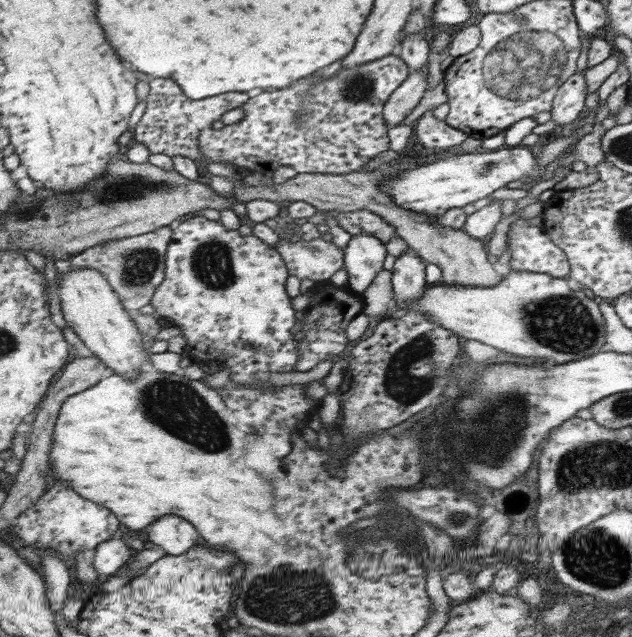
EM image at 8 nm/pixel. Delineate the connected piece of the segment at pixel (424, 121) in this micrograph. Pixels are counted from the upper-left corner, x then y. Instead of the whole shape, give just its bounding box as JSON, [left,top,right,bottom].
[416,110,467,150]

